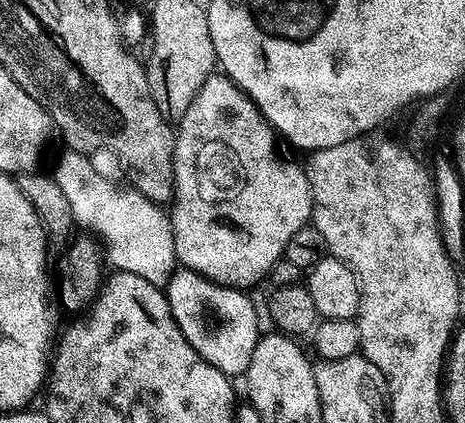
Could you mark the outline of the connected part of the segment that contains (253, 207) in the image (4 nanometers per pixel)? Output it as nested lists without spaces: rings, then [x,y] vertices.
[[[213,74],[207,79],[205,86],[201,86],[197,98],[193,98],[189,110],[185,110],[185,114],[177,122],[175,133],[173,170],[175,171],[176,195],[169,215],[175,238],[175,258],[182,267],[192,268],[194,272],[221,286],[251,290],[258,280],[266,281],[272,266],[283,259],[283,251],[285,246],[289,246],[289,238],[293,238],[293,234],[297,234],[297,230],[301,230],[311,220],[311,187],[307,181],[306,171],[300,165],[298,168],[297,165],[290,164],[289,161],[279,157],[279,152],[275,149],[275,140],[277,141],[277,133],[271,123],[263,117],[256,104],[226,74]]]

